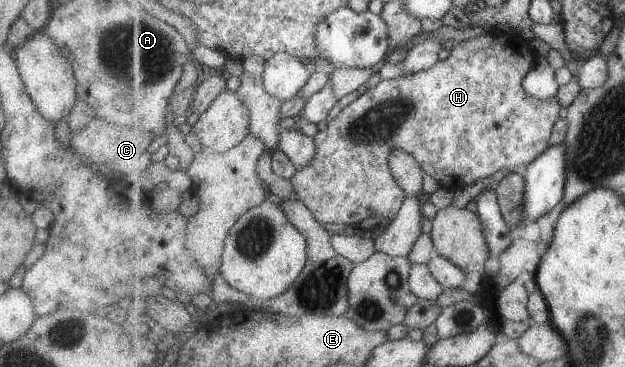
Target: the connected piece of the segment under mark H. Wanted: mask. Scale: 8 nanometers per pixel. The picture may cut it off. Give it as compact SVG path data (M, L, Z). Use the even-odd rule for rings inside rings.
M501 28L492 29L488 33L480 35L475 39L468 39L467 41L460 42L450 51L450 55L446 60L438 61L436 65L429 69L418 71L414 74L410 73L399 79L382 80L373 89L367 89L363 95L345 107L334 120L328 122L326 129L322 129L322 131L315 135L315 157L310 164L298 169L297 173L292 177L292 180L290 180L300 201L310 209L313 218L319 220L322 224L335 223L350 225L356 230L360 227L362 221L365 221L367 218L374 218L375 216L393 221L399 215L400 207L402 207L402 203L405 203L407 195L397 183L391 171L389 156L394 147L401 148L402 151L414 155L425 175L430 175L430 177L436 179L436 181L440 183L440 187L443 190L452 191L452 193L456 190L462 190L464 187L476 183L476 181L493 176L494 173L500 171L500 169L517 172L528 167L528 165L532 164L539 156L549 151L553 128L561 119L560 109L562 109L558 97L538 100L536 97L531 97L524 90L523 80L534 68L537 57L538 55L533 48L532 41L526 39L524 34L516 35L515 33L509 33L507 30Z

